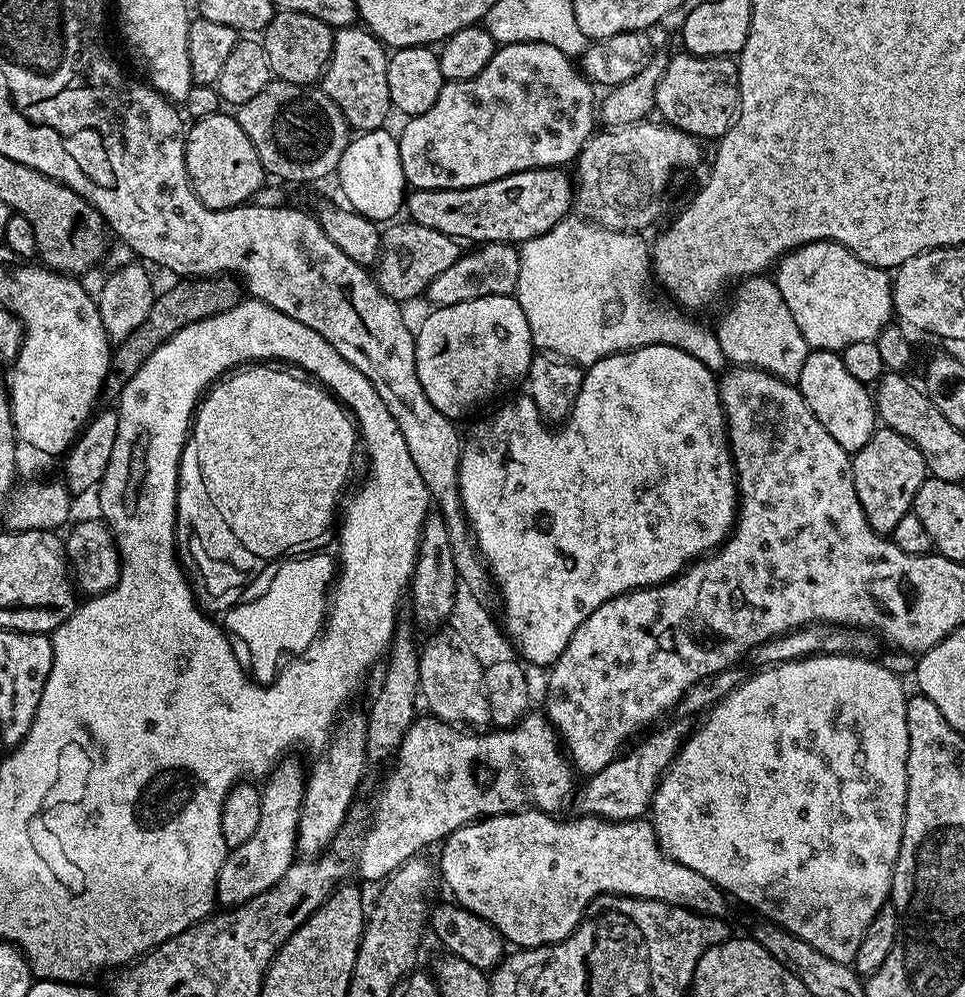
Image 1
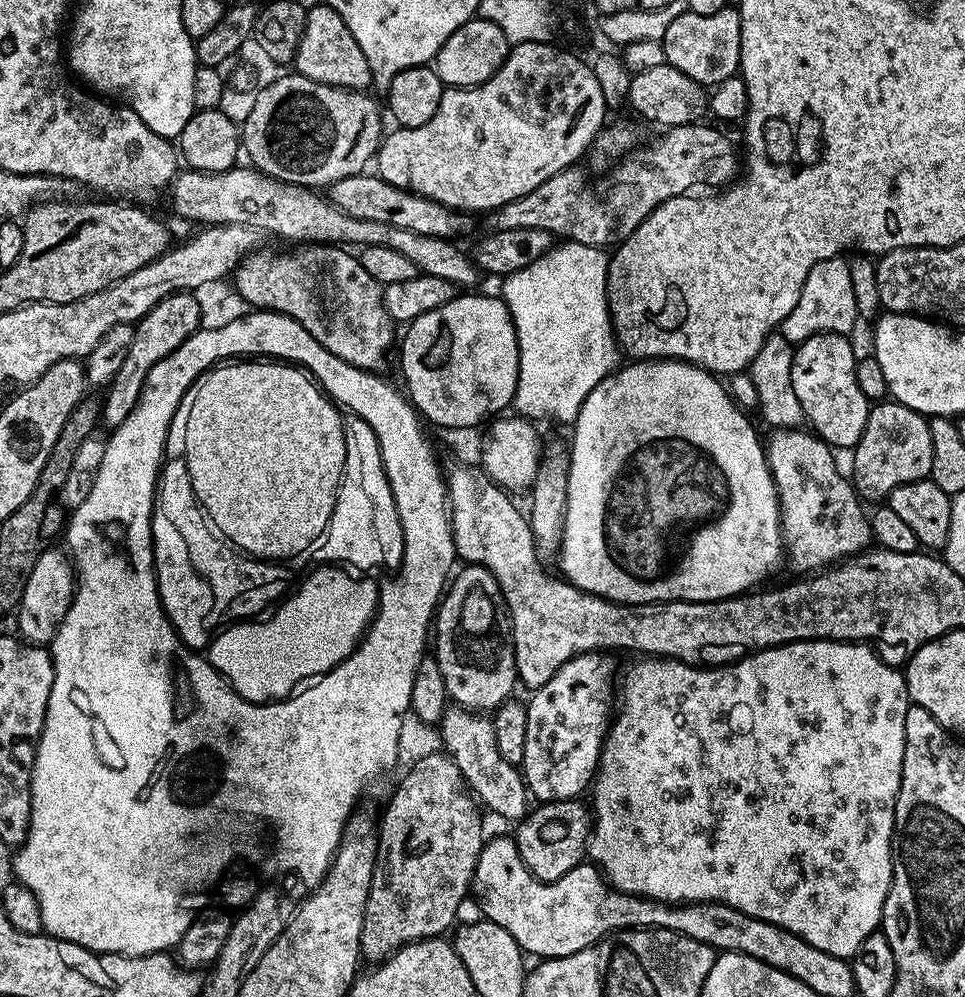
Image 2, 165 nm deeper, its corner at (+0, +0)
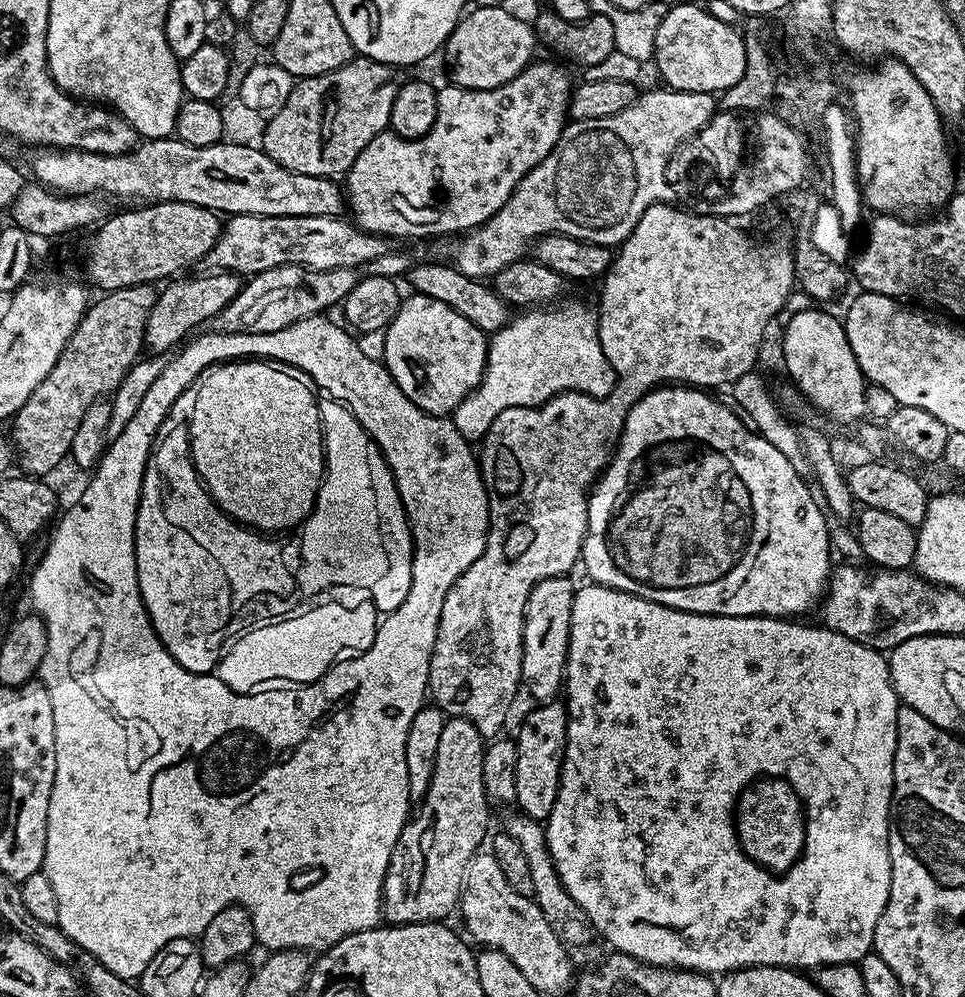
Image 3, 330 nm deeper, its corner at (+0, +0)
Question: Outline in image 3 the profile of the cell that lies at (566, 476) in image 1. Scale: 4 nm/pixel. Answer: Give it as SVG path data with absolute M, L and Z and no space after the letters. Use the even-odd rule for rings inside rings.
M657 386L651 392L645 392L644 397L628 411L628 417L624 423L624 429L620 435L620 443L617 444L615 452L612 454L611 460L608 462L607 468L600 473L595 481L594 487L591 489L588 497L588 533L584 539L584 551L582 553L582 568L588 571L587 579L593 584L601 584L607 588L617 588L623 592L629 592L635 596L641 596L647 600L653 600L659 604L665 604L671 608L677 608L683 612L697 612L703 616L775 616L777 618L796 618L799 612L804 612L807 608L815 609L818 601L823 597L830 579L830 573L834 567L834 557L832 547L828 541L826 534L826 513L818 510L814 498L810 498L810 490L808 485L802 482L802 478L798 478L798 474L794 474L794 466L790 466L790 462L779 450L774 450L774 446L770 446L770 442L766 442L766 438L762 438L754 431L727 403L723 404L720 400L715 400L715 395L709 394L707 391L691 386Z

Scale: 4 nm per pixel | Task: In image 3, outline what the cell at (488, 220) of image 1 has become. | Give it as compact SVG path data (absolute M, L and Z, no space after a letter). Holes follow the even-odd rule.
M165 138L162 140L144 140L137 143L131 152L123 152L117 156L107 156L97 152L73 152L71 150L40 150L32 160L32 172L35 183L44 185L45 188L51 188L53 192L63 192L65 196L94 196L99 194L104 198L113 198L117 196L120 200L140 200L136 202L159 202L161 200L177 200L187 204L197 204L203 208L208 208L211 212L217 214L227 214L228 216L241 216L242 214L254 214L255 216L340 216L346 208L346 192L343 187L340 188L335 179L326 176L311 176L310 174L298 174L294 170L286 170L274 158L270 158L264 152L263 148L251 149L245 146L230 145L218 143L214 146L190 146L186 142L175 138Z

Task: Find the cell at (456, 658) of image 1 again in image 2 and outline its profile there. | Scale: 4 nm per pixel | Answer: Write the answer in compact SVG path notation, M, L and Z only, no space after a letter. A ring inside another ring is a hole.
M450 706L445 709L438 729L445 751L458 766L466 785L479 803L486 810L488 808L512 820L511 822L523 819L530 808L530 793L524 782L523 773L502 758L491 719L483 713L472 713L459 706Z

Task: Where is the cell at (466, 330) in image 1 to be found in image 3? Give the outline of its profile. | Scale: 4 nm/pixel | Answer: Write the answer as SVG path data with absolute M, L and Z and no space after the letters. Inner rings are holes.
M415 294L401 299L396 317L389 322L383 333L384 356L382 363L392 375L392 381L424 412L431 416L448 416L465 398L480 385L484 376L484 367L488 364L489 337L474 322L466 322L462 314L450 310L446 302L434 302L434 298L426 298Z

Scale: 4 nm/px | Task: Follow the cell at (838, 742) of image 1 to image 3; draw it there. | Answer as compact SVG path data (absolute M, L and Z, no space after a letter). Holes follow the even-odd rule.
M588 582L588 583L585 583L585 585L586 585L586 586L585 586L585 588L582 588L582 586L580 586L580 587L577 587L577 588L576 588L576 597L575 597L575 598L574 598L574 606L573 606L573 607L572 607L572 625L571 625L571 626L570 626L570 642L569 642L569 643L568 643L568 666L567 666L567 669L566 669L566 696L567 696L567 692L568 692L568 700L567 700L567 699L566 699L566 707L567 707L567 709L568 709L568 729L567 729L567 730L566 730L566 746L565 746L565 747L564 747L564 761L563 761L563 762L562 762L562 766L561 766L561 767L560 767L560 785L559 785L559 786L558 786L558 798L554 798L554 810L550 810L550 814L549 814L549 815L548 815L548 818L547 818L547 821L546 821L546 823L545 823L545 824L544 824L544 825L543 825L543 827L544 827L544 832L545 832L545 838L546 838L546 840L547 840L547 842L548 842L548 846L549 846L549 854L550 854L550 858L552 858L552 859L553 859L553 864L554 864L554 866L555 866L555 867L556 867L556 868L557 868L557 872L558 872L558 878L560 878L560 879L561 879L561 882L562 882L562 886L564 886L564 887L565 887L565 888L566 888L566 890L567 890L567 891L568 891L568 892L569 892L569 895L570 895L570 897L571 897L571 898L574 898L574 899L576 899L576 900L577 900L577 902L578 902L578 904L579 904L579 905L580 905L580 906L582 906L582 910L584 910L584 911L585 911L585 912L586 912L586 914L587 914L587 915L588 915L588 916L589 916L589 918L590 918L590 922L591 922L591 923L592 923L592 924L593 924L593 926L594 926L594 927L595 927L595 928L596 928L596 931L597 931L597 933L599 933L599 935L600 935L600 936L601 936L601 937L603 937L603 939L604 939L604 940L605 940L605 941L607 941L607 943L608 943L608 944L609 944L609 945L611 945L611 947L612 947L612 944L613 944L613 946L614 946L614 947L616 947L616 948L613 948L613 949L615 949L615 951L616 951L616 952L617 952L617 953L620 953L620 954L623 954L623 955L625 955L625 956L633 956L633 958L634 958L634 959L636 959L636 960L640 960L640 961L641 961L641 962L642 962L642 963L643 963L643 964L652 964L652 965L653 965L653 966L654 966L654 967L655 967L655 968L678 968L678 969L681 969L681 970L683 970L683 971L685 971L685 972L703 972L703 973L705 973L705 974L727 974L727 973L729 973L729 972L737 972L737 971L738 971L738 970L739 970L739 968L791 968L791 969L793 969L793 970L808 970L808 969L804 969L804 968L809 968L809 970L815 970L815 969L818 969L818 968L820 968L820 967L821 967L821 966L822 966L822 965L824 965L824 964L856 964L856 963L857 963L857 962L858 962L858 961L859 961L859 960L860 960L860 959L862 959L862 958L863 958L863 957L864 957L864 955L865 955L865 954L867 954L867 952L871 952L871 951L873 951L873 946L872 946L872 939L873 939L873 938L874 938L874 930L875 930L875 929L876 929L876 927L877 927L877 926L878 926L878 918L882 918L882 910L883 910L883 909L884 909L884 907L885 907L885 906L886 906L886 902L887 902L887 901L888 901L888 895L889 895L889 894L890 894L890 854L889 854L889 853L888 853L888 815L889 815L889 814L890 814L890 806L891 806L891 805L892 805L892 779L893 779L893 778L894 778L894 750L895 750L895 749L896 749L896 709L897 709L897 707L898 707L898 697L897 697L897 694L896 694L896 691L895 691L895 690L894 690L894 686L893 686L893 685L892 685L892 675L891 675L891 674L890 674L890 670L889 670L889 669L888 669L888 662L887 662L887 659L885 659L885 657L884 657L884 656L883 656L883 655L881 655L881 653L880 653L880 652L879 652L879 651L877 651L877 649L875 649L875 648L868 648L868 647L867 647L867 646L865 646L865 645L864 645L864 644L859 644L859 642L857 642L857 641L856 641L856 640L851 640L851 639L850 639L850 638L846 638L846 637L845 637L845 636L843 636L843 635L842 635L842 634L838 634L838 633L837 633L837 632L835 632L835 631L834 631L834 630L830 630L830 629L829 629L829 628L825 628L825 627L823 627L823 626L815 626L815 627L816 627L816 628L807 628L807 626L806 626L806 625L804 625L804 624L796 624L796 623L800 623L800 622L793 622L793 621L792 621L792 620L791 620L791 619L788 619L788 618L777 618L777 617L775 617L775 616L703 616L703 615L702 615L702 614L698 614L698 613L697 613L697 612L683 612L683 611L682 611L682 610L678 610L678 609L677 609L677 608L671 608L671 607L670 607L670 606L666 606L666 605L665 605L665 604L659 604L659 603L658 603L658 602L654 602L654 601L653 601L653 600L647 600L647 599L646 599L646 598L642 598L642 597L641 597L641 596L635 596L635 595L634 595L634 594L630 594L630 593L629 593L629 592L623 592L623 591L622 591L622 590L618 590L618 589L617 589L617 588L607 588L607 587L606 587L606 586L602 586L602 585L601 585L601 584L593 584L593 583L591 583L591 582Z

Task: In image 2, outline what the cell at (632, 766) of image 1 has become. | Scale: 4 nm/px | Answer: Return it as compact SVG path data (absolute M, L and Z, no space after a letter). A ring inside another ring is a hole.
M580 798L537 803L515 825L514 831L518 854L530 874L547 884L562 878L562 874L570 874L585 859L593 819L589 805Z

